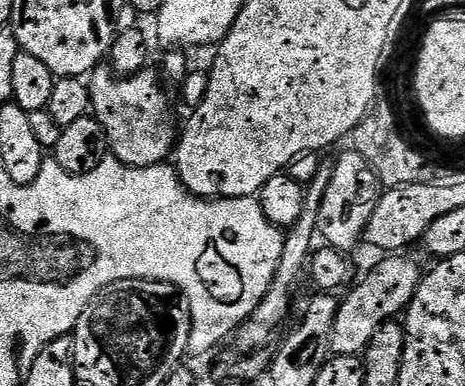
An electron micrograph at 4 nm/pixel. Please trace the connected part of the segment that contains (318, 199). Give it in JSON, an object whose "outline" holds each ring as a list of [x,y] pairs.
{"outline":[[[324,163],[320,171],[316,171],[316,179],[312,179],[310,185],[305,186],[306,198],[304,207],[300,211],[300,219],[291,229],[285,230],[284,233],[284,251],[280,251],[280,263],[276,267],[276,275],[270,284],[270,290],[264,295],[264,299],[252,311],[249,319],[242,322],[236,330],[238,337],[238,353],[249,355],[255,351],[261,350],[270,336],[274,333],[274,328],[282,321],[282,316],[290,309],[290,300],[294,297],[294,288],[298,285],[298,279],[303,277],[304,270],[309,266],[311,256],[316,248],[316,238],[319,236],[318,216],[320,215],[320,203],[324,203],[324,191],[328,191],[328,183],[334,174],[333,168]]]}

